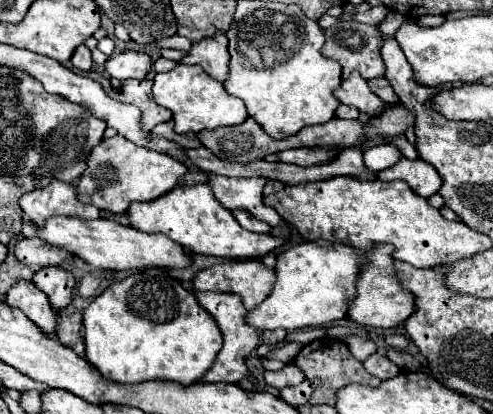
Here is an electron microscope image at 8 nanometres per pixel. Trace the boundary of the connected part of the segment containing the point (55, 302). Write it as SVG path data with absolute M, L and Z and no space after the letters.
M47 266L35 272L33 284L37 284L39 290L49 296L49 302L55 310L61 310L73 300L73 290L77 282L69 270L63 270L61 266Z

